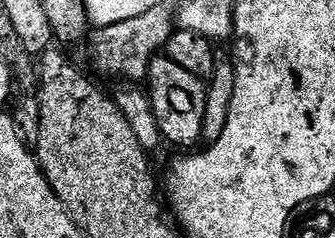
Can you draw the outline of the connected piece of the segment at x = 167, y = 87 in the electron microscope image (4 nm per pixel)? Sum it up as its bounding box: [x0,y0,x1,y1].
[145,55,206,146]

